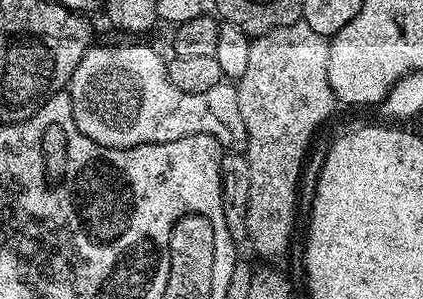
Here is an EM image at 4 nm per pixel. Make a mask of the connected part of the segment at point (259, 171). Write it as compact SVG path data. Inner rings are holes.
M298 20L293 25L278 27L269 33L263 33L260 37L251 38L250 64L247 65L245 73L235 82L236 94L238 95L238 111L242 114L242 123L246 123L246 135L248 136L248 148L243 155L248 160L250 169L250 207L246 207L246 238L247 244L252 244L252 249L260 257L280 257L288 249L288 244L292 241L292 228L296 225L296 184L300 181L300 168L304 165L304 152L308 149L308 144L312 141L312 136L316 133L316 128L327 119L332 113L332 108L337 108L338 102L330 87L330 79L326 75L326 63L328 62L328 41L318 35L303 20Z

